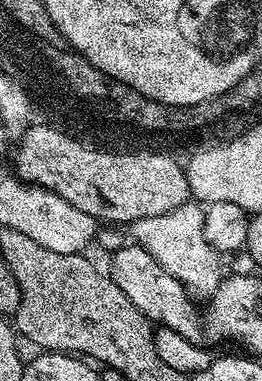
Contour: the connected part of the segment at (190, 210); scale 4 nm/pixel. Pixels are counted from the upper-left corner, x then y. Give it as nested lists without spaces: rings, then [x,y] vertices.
[[[185,203],[165,214],[134,221],[130,230],[136,236],[133,237],[135,244],[141,245],[150,255],[154,255],[156,262],[166,271],[170,271],[174,279],[182,282],[189,294],[196,296],[197,293],[201,299],[207,299],[220,286],[222,257],[206,243],[204,209],[199,204]]]

